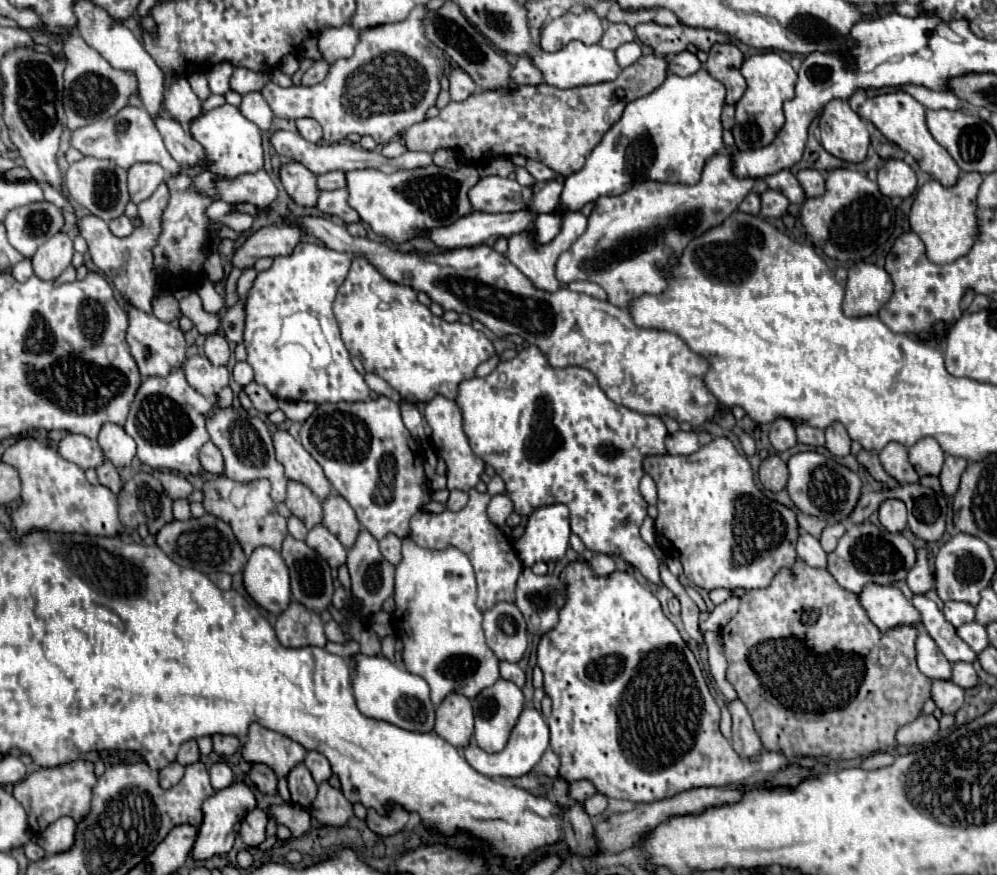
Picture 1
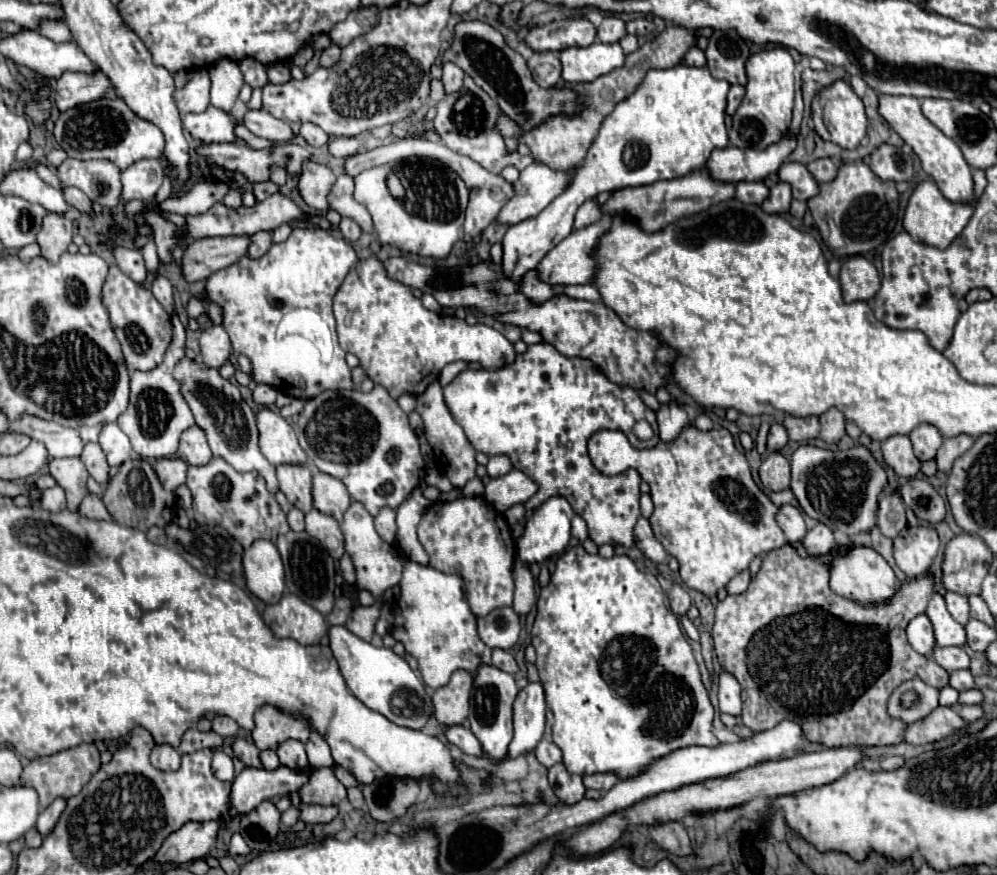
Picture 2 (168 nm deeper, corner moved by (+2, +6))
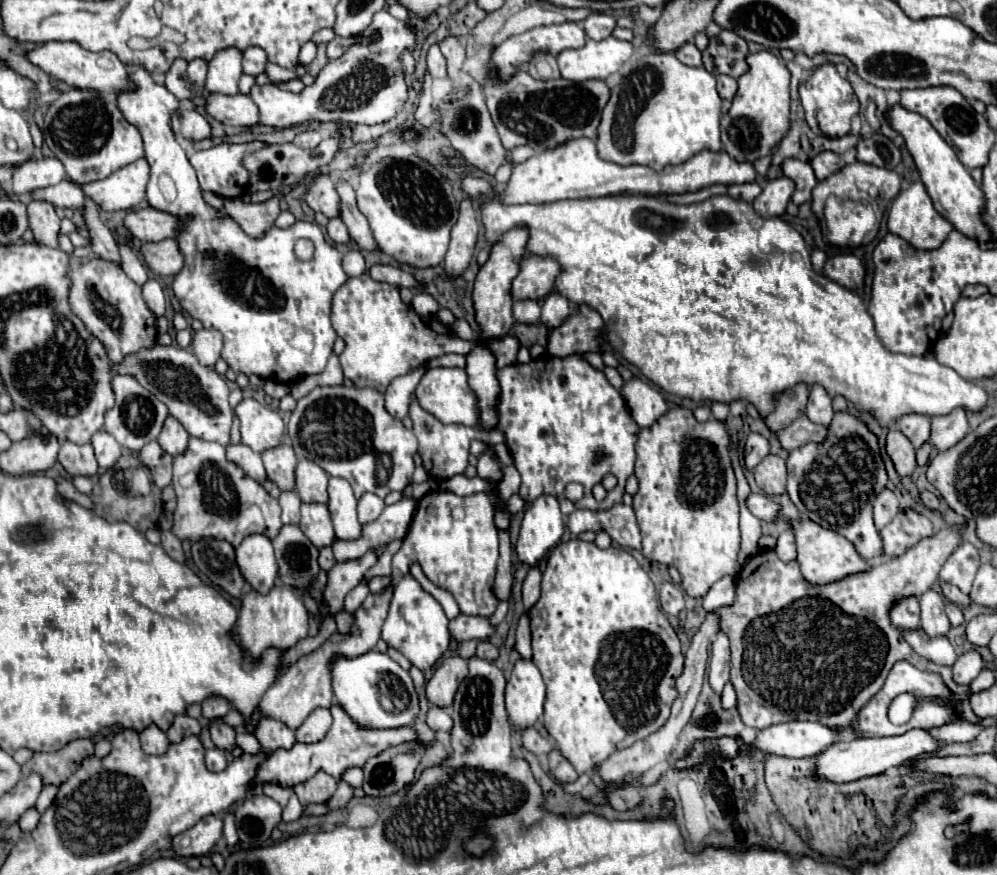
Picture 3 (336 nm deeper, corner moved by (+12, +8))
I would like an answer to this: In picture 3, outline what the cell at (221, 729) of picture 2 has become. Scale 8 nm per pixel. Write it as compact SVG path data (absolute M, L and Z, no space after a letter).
M210 696L208 700L202 702L202 716L206 720L224 718L228 710L230 710L230 704L224 698L220 698L220 696Z

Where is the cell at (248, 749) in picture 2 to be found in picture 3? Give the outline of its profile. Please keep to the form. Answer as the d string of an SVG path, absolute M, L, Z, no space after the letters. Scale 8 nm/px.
M212 720L210 722L210 734L212 734L212 742L220 750L232 752L236 748L236 732L234 732L234 728L226 726L222 720Z

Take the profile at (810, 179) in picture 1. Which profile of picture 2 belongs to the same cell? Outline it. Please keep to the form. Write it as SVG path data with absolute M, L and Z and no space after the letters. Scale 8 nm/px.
M820 158L820 160L810 162L808 170L814 174L818 184L824 184L824 182L830 182L830 180L836 178L838 166L836 166L836 162L832 158Z

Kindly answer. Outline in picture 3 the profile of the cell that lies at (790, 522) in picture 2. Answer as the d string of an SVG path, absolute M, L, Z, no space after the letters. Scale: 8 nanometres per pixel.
M750 494L746 500L746 506L756 518L764 522L774 522L780 516L780 506L766 494Z

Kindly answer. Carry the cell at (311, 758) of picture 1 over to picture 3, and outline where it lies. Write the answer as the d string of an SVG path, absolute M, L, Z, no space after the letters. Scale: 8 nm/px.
M316 708L306 718L306 722L296 730L296 740L302 742L302 744L320 742L326 736L326 732L328 732L330 726L332 726L332 714L330 714L330 710Z

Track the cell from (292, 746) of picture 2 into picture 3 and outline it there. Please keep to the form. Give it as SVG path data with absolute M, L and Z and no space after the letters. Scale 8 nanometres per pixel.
M262 718L258 728L254 730L254 736L260 740L260 744L266 752L272 752L278 748L288 750L296 744L294 732L286 724L280 724L278 720L272 720L272 718Z

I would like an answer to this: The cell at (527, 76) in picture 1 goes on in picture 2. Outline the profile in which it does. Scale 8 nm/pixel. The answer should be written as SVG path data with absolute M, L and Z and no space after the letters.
M556 52L532 54L528 60L528 66L530 66L534 80L542 88L552 88L558 82L562 82L562 64L560 64Z

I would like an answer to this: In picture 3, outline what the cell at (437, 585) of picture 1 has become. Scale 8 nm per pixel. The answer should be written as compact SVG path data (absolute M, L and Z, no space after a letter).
M406 574L400 578L400 582L394 588L390 610L382 626L382 640L388 646L400 650L416 668L426 672L432 670L434 664L442 658L442 654L448 650L452 638L448 622L450 620L446 618L440 602L432 594L428 594L416 578Z

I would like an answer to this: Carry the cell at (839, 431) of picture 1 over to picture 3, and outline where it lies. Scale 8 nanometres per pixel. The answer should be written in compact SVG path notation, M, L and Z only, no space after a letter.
M814 384L810 388L806 416L808 416L808 420L812 420L814 424L820 424L820 426L830 426L830 422L832 422L832 416L834 416L832 400L824 392L824 388L820 388L818 384Z

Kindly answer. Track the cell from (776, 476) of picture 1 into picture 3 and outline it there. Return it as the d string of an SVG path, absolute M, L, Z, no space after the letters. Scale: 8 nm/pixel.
M768 454L756 468L754 468L756 484L770 496L778 496L786 488L786 462L780 456Z

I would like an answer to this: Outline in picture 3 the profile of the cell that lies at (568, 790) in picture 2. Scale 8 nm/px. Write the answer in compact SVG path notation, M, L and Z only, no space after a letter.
M552 750L548 754L548 770L550 776L556 784L570 784L574 780L578 780L578 774L574 772L574 768L560 756L558 750Z

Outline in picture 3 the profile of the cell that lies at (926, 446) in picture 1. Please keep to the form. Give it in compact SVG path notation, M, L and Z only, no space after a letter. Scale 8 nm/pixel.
M908 414L898 420L900 432L912 442L912 446L918 450L924 442L930 438L930 418L920 414Z

